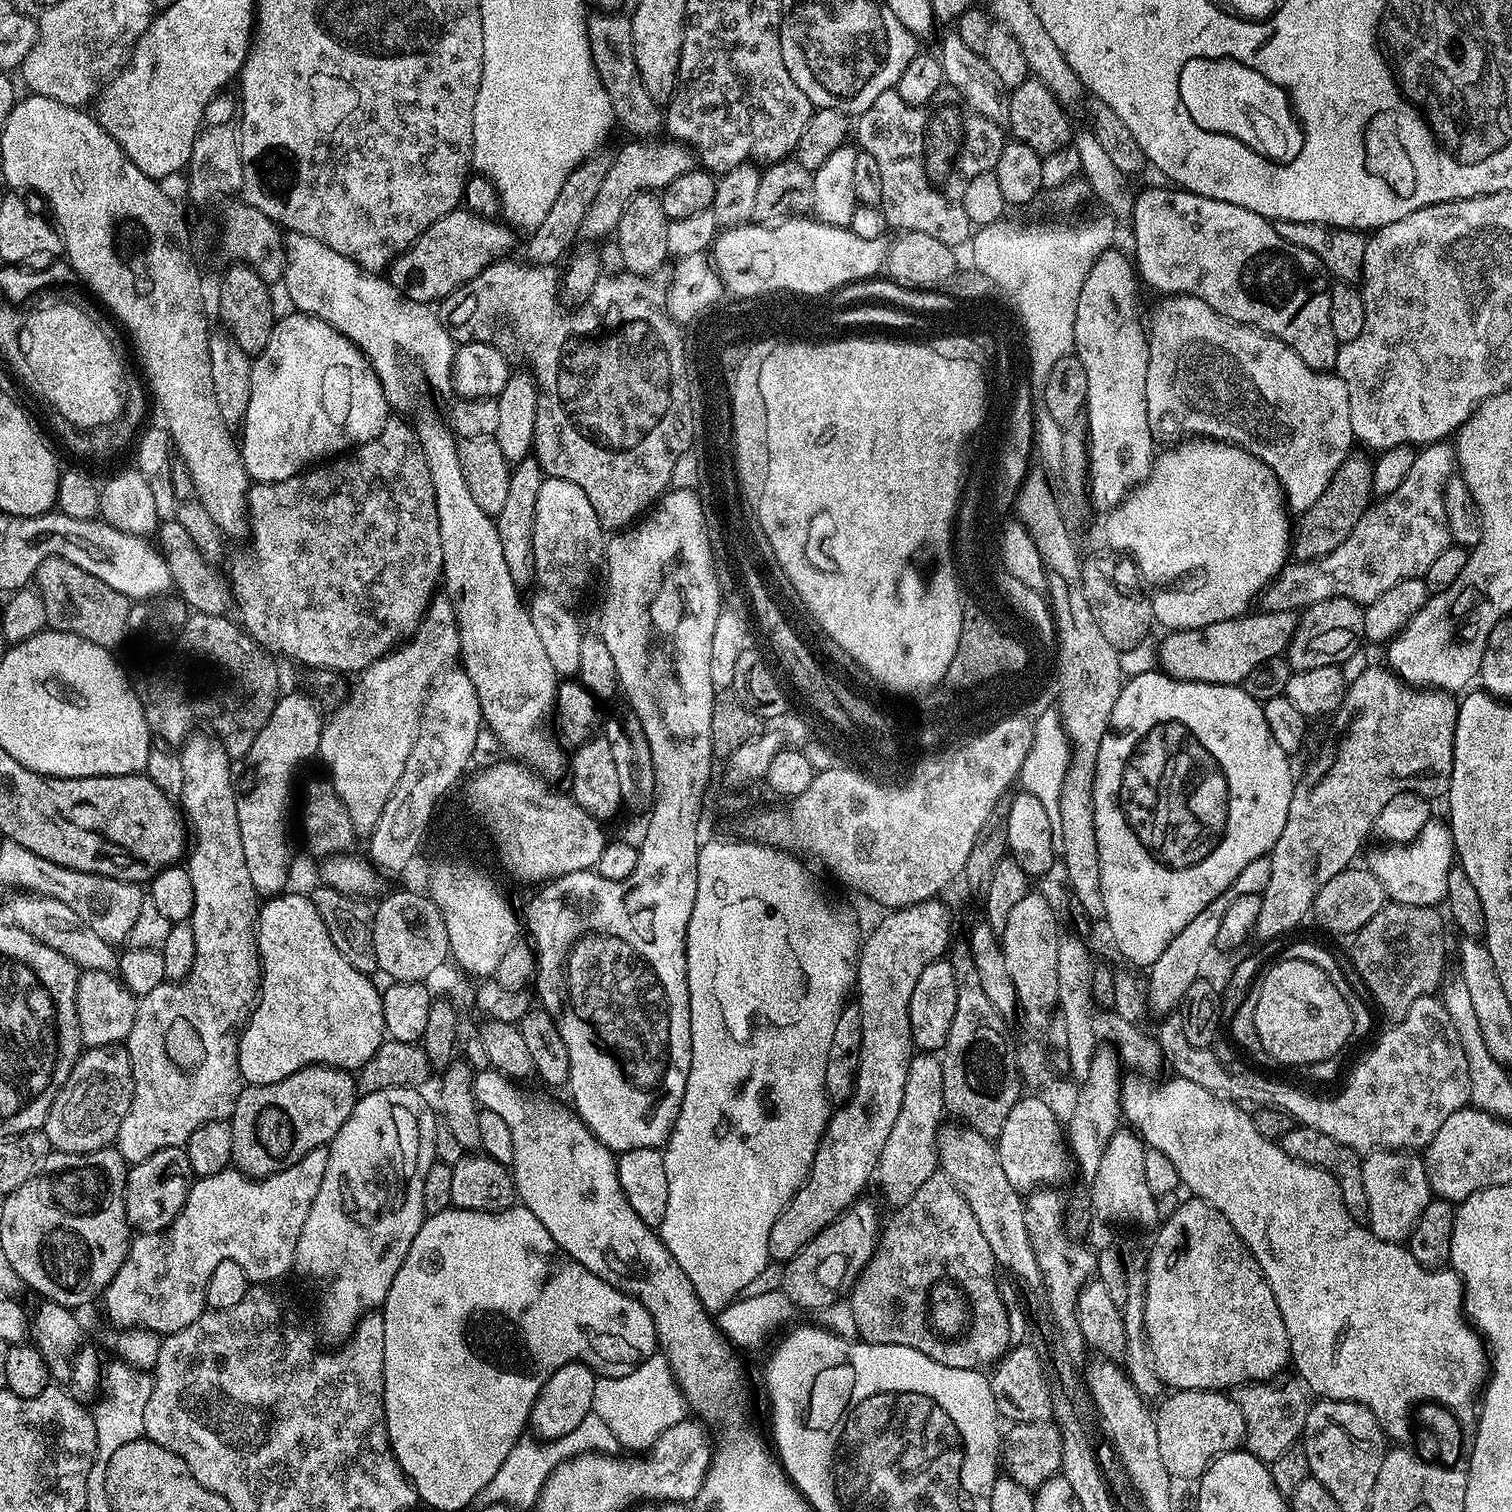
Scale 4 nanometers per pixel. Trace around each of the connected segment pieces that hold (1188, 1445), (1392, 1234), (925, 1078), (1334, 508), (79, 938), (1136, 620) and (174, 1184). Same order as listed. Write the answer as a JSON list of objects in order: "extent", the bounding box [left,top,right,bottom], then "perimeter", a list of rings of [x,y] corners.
[{"extent":[1154,1388,1244,1481],"perimeter":[[[1181,1388],[1167,1394],[1168,1397],[1165,1395],[1159,1401],[1160,1409],[1156,1408],[1154,1412],[1162,1466],[1166,1466],[1168,1473],[1177,1481],[1199,1481],[1200,1475],[1223,1452],[1237,1451],[1244,1444],[1242,1410],[1238,1410],[1231,1395],[1220,1390]]]},{"extent":[1360,1150,1434,1244],"perimeter":[[[1377,1150],[1363,1157],[1360,1169],[1362,1182],[1366,1186],[1367,1227],[1386,1242],[1399,1244],[1407,1241],[1422,1210],[1426,1210],[1434,1196],[1423,1155],[1412,1150]]]},{"extent":[874,1054,946,1209],"perimeter":[[[916,1054],[913,1055],[910,1062],[910,1070],[908,1071],[908,1077],[906,1078],[906,1090],[902,1094],[902,1110],[898,1110],[898,1119],[894,1122],[894,1127],[890,1130],[890,1138],[886,1138],[886,1146],[882,1146],[882,1158],[878,1162],[876,1167],[876,1174],[874,1177],[875,1183],[880,1183],[880,1192],[893,1204],[893,1209],[900,1209],[903,1204],[910,1202],[910,1198],[914,1198],[914,1194],[918,1190],[918,1186],[922,1186],[922,1182],[926,1182],[926,1178],[937,1175],[938,1172],[938,1157],[936,1154],[936,1136],[940,1133],[942,1127],[942,1121],[945,1119],[946,1109],[944,1106],[944,1095],[942,1094],[942,1060],[939,1055],[936,1054]]]},{"extent":[1290,454,1373,561],"perimeter":[[[1351,454],[1334,470],[1326,490],[1322,490],[1322,498],[1310,506],[1310,510],[1299,513],[1294,531],[1290,536],[1290,552],[1297,561],[1320,560],[1330,550],[1338,550],[1346,538],[1350,538],[1350,530],[1358,526],[1358,518],[1369,508],[1373,501],[1371,459]]]},{"extent":[3,891,117,973],"perimeter":[[[26,891],[9,896],[12,897],[4,904],[3,919],[13,928],[38,938],[38,942],[50,946],[50,950],[58,950],[58,954],[70,958],[70,962],[74,962],[77,969],[93,968],[111,973],[117,971],[117,949],[108,941],[98,938],[98,934],[94,934],[94,930],[90,930],[90,926],[86,926],[86,922],[82,922],[82,918],[78,918],[78,914],[70,910],[70,906],[66,906],[66,902],[58,902],[58,898],[38,896]]]},{"extent":[1082,555,1154,650],"perimeter":[[[1107,555],[1092,556],[1089,560],[1087,557],[1083,561],[1082,590],[1086,594],[1090,614],[1094,614],[1094,622],[1098,622],[1098,630],[1102,630],[1106,642],[1118,650],[1125,650],[1149,639],[1148,631],[1154,628],[1152,601],[1149,593],[1144,593],[1145,585],[1132,557]]]},{"extent":[124,1147,194,1233],"perimeter":[[[183,1147],[160,1148],[158,1154],[150,1154],[150,1158],[131,1165],[126,1178],[126,1186],[124,1187],[124,1205],[126,1206],[129,1229],[142,1233],[160,1232],[163,1228],[170,1227],[174,1222],[174,1218],[182,1210],[193,1183],[194,1173],[190,1166],[190,1158]]]}]

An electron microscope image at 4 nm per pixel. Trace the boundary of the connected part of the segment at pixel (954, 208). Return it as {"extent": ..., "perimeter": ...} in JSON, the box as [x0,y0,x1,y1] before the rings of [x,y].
{"extent":[855,90,1006,245],"perimeter":[[[895,90],[878,94],[878,98],[874,98],[874,106],[859,113],[857,120],[860,121],[857,124],[855,121],[855,143],[878,161],[878,170],[882,174],[882,202],[878,207],[889,229],[930,234],[930,238],[938,238],[938,242],[943,244],[967,245],[974,225],[964,205],[966,186],[970,186],[970,181],[978,178],[978,174],[995,169],[998,154],[1002,154],[1006,143],[1006,132],[1001,125],[986,119],[959,99],[940,99],[926,104],[908,104]]]}

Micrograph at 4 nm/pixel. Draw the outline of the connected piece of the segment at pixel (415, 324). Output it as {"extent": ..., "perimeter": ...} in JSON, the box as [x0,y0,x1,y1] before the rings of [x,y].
{"extent":[282,232,457,414],"perimeter":[[[288,232],[284,248],[288,265],[284,267],[282,282],[286,290],[290,290],[290,298],[294,298],[296,311],[305,312],[307,316],[317,316],[322,322],[334,326],[334,330],[341,332],[360,349],[360,353],[372,363],[389,409],[396,411],[397,408],[400,411],[397,413],[404,414],[412,404],[412,392],[408,389],[412,384],[412,360],[408,356],[416,356],[425,378],[434,387],[447,389],[451,385],[452,359],[456,356],[457,345],[439,315],[429,305],[407,300],[383,275],[364,271],[350,258],[338,254],[338,250],[330,250],[330,246],[318,242],[318,238],[310,238],[301,232]]]}

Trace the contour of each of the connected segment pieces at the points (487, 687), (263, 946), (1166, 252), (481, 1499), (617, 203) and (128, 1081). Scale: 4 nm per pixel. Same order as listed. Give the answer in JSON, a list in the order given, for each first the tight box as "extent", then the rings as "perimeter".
[{"extent":[414,412,566,782],"perimeter":[[[424,412],[420,416],[420,421],[415,421],[414,424],[416,430],[416,439],[420,442],[420,448],[424,452],[424,457],[428,463],[428,469],[430,470],[430,482],[434,486],[434,502],[436,503],[436,509],[438,510],[438,530],[440,531],[440,541],[442,542],[442,562],[444,563],[444,570],[442,573],[442,588],[446,593],[449,600],[452,601],[454,606],[454,614],[456,615],[456,629],[460,635],[460,655],[459,659],[464,660],[462,664],[462,671],[470,678],[470,682],[474,682],[474,690],[478,694],[478,702],[480,703],[480,715],[483,723],[490,731],[496,735],[496,740],[505,748],[507,755],[512,758],[519,758],[527,767],[531,768],[537,776],[549,781],[556,782],[556,779],[560,775],[565,775],[566,772],[566,752],[559,748],[556,744],[551,744],[550,741],[544,737],[544,723],[547,722],[548,716],[553,715],[554,705],[556,703],[556,689],[558,687],[558,677],[554,666],[550,666],[550,658],[546,658],[544,647],[542,642],[538,638],[537,632],[532,625],[533,613],[527,612],[524,609],[524,604],[520,601],[518,591],[518,585],[515,579],[510,574],[510,570],[507,569],[506,561],[502,556],[502,547],[498,538],[498,530],[496,529],[496,521],[493,517],[486,514],[486,510],[482,510],[482,506],[478,506],[478,502],[474,502],[474,498],[470,494],[470,486],[466,486],[466,478],[464,477],[464,471],[460,465],[460,459],[456,453],[457,439],[454,437],[452,430],[432,412]]]},{"extent":[238,894,386,1085],"perimeter":[[[281,894],[265,899],[259,905],[256,914],[256,945],[260,955],[260,991],[258,999],[252,1009],[247,1024],[244,1025],[240,1034],[240,1045],[238,1046],[238,1066],[240,1067],[240,1079],[245,1085],[250,1084],[273,1084],[282,1082],[282,1078],[290,1078],[303,1068],[309,1068],[311,1064],[327,1064],[329,1068],[343,1068],[345,1070],[359,1070],[374,1054],[386,1039],[384,1031],[384,1015],[382,1014],[382,992],[372,981],[373,977],[366,972],[354,970],[346,958],[342,958],[342,953],[338,951],[338,946],[334,946],[334,938],[330,938],[330,930],[326,930],[326,922],[322,922],[322,914],[314,906],[314,902],[307,895],[288,896]]]},{"extent":[1132,186,1340,372],"perimeter":[[[1164,186],[1168,188],[1148,188],[1145,192],[1137,191],[1132,201],[1132,240],[1136,243],[1136,256],[1134,252],[1134,267],[1138,273],[1139,279],[1144,280],[1156,292],[1160,294],[1179,294],[1181,296],[1193,296],[1206,306],[1210,306],[1215,312],[1221,312],[1229,320],[1237,320],[1240,324],[1249,324],[1251,328],[1257,328],[1259,332],[1265,332],[1268,336],[1278,338],[1286,342],[1316,372],[1335,369],[1336,355],[1340,353],[1340,345],[1334,338],[1334,330],[1330,330],[1330,277],[1325,272],[1322,262],[1314,253],[1305,248],[1290,246],[1278,234],[1275,223],[1268,220],[1262,214],[1254,214],[1254,210],[1246,210],[1246,206],[1234,206],[1234,202],[1222,202],[1218,198],[1206,198],[1193,192],[1185,192],[1179,186]]]},{"extent":[475,1414,618,1510],"perimeter":[[[594,1414],[582,1418],[581,1424],[574,1430],[570,1430],[570,1434],[557,1440],[528,1439],[521,1438],[514,1446],[514,1450],[510,1450],[510,1454],[506,1454],[506,1462],[502,1462],[502,1466],[498,1466],[498,1474],[494,1474],[494,1478],[490,1478],[490,1482],[486,1482],[483,1490],[476,1495],[475,1503],[477,1505],[509,1504],[513,1510],[535,1509],[542,1486],[558,1465],[565,1464],[567,1460],[573,1460],[575,1456],[582,1456],[586,1452],[612,1454],[615,1453],[612,1451],[617,1451],[618,1448],[614,1434],[610,1434],[610,1426],[606,1426],[606,1422],[602,1422],[602,1418],[598,1418]]]},{"extent":[580,138,694,236],"perimeter":[[[648,138],[643,142],[632,142],[636,144],[624,144],[620,148],[620,153],[616,157],[611,157],[608,169],[606,170],[606,178],[602,178],[602,186],[598,189],[594,202],[590,202],[590,210],[586,210],[586,218],[582,218],[582,226],[580,227],[580,236],[604,236],[615,233],[618,226],[618,218],[622,218],[622,210],[626,210],[626,206],[634,196],[640,192],[649,190],[659,190],[665,188],[670,182],[674,182],[674,178],[678,178],[678,174],[686,174],[694,167],[694,153],[691,148],[671,139]]]},{"extent":[42,1044,132,1154],"perimeter":[[[107,1044],[81,1051],[70,1078],[50,1106],[42,1131],[57,1152],[86,1154],[109,1147],[130,1110],[132,1101],[132,1063],[127,1047]]]}]

